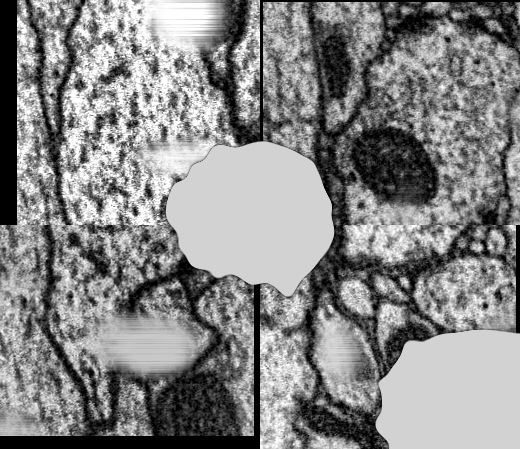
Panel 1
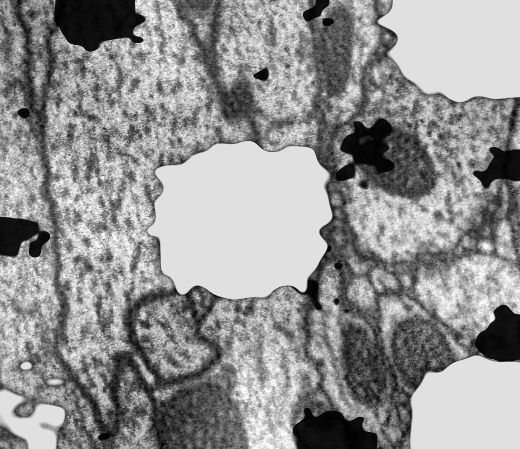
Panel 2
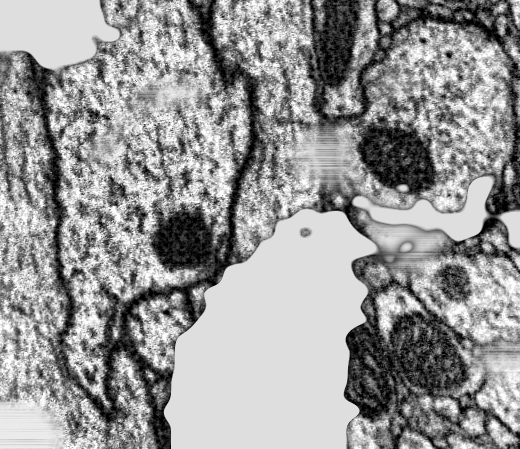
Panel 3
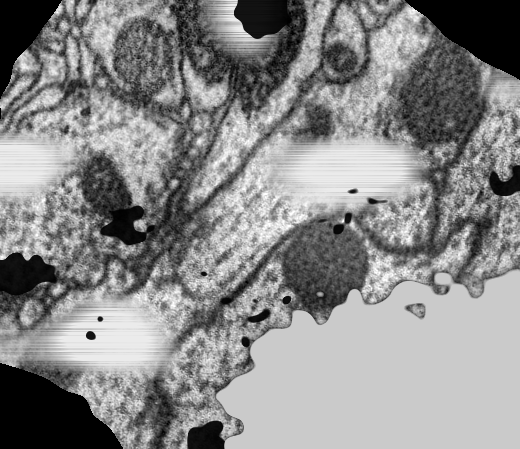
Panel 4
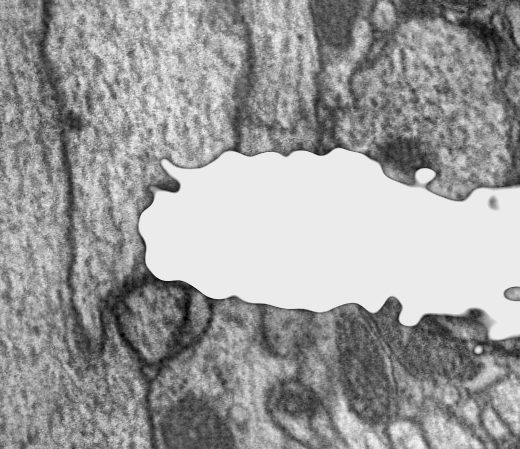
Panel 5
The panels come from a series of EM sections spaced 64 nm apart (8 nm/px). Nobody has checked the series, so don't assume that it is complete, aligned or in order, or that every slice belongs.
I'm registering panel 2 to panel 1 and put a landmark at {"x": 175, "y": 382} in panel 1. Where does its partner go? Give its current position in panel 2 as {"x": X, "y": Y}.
{"x": 181, "y": 396}

